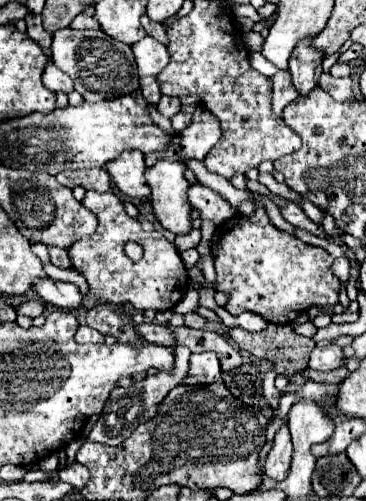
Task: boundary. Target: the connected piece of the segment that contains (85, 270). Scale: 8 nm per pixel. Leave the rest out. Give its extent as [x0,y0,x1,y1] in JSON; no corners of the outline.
[69,190,189,312]

